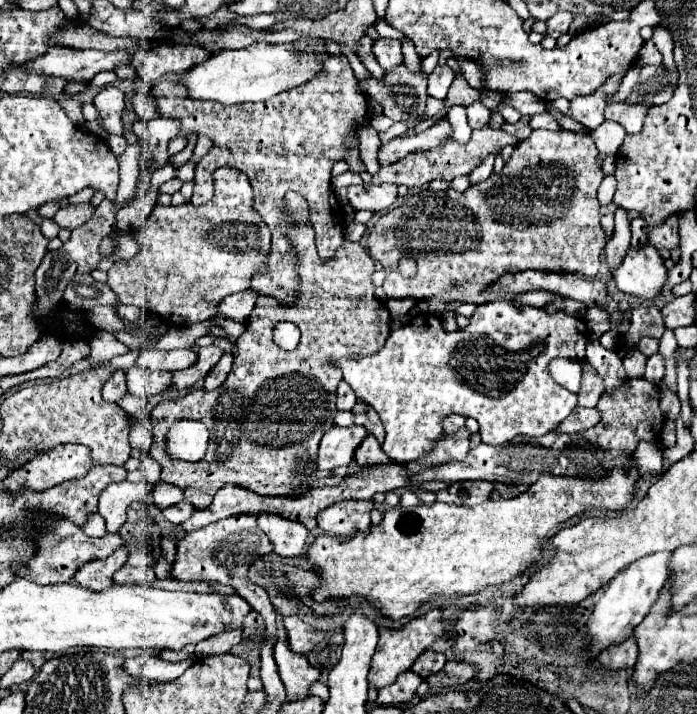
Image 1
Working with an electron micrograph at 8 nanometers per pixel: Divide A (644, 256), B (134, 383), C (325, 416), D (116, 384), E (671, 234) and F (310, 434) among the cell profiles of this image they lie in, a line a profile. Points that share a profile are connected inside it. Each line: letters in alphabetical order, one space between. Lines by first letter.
A
B
C F
D
E

